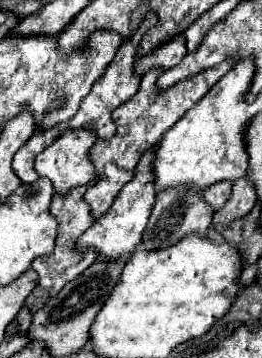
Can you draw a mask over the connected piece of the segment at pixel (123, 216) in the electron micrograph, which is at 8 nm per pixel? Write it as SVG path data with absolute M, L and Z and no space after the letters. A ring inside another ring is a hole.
M153 146L151 150L143 152L143 158L139 160L137 168L135 168L135 178L117 194L115 202L111 204L111 208L107 210L107 214L103 218L99 218L91 228L87 228L79 240L77 240L77 248L79 250L95 250L99 256L105 256L107 260L115 260L115 258L123 258L129 256L141 242L143 230L147 226L147 218L153 210L155 204L155 174L151 174L151 158L155 158L155 150L159 146Z

